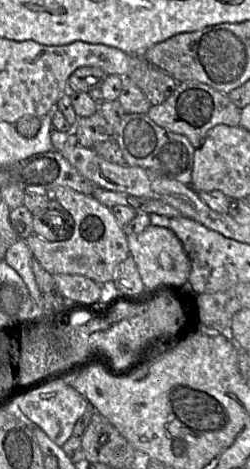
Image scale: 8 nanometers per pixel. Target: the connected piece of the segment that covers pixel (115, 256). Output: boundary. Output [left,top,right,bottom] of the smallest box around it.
[25,186,130,285]

